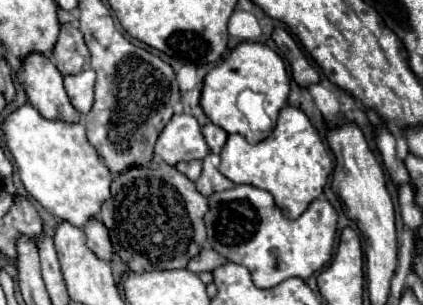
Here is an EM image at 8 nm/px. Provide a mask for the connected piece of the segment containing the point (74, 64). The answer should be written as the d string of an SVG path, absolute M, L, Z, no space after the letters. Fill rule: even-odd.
M71 23L61 25L61 33L59 33L59 41L53 49L53 59L57 69L63 75L71 75L71 73L79 73L85 67L89 67L89 49L83 41L83 33L73 27Z

